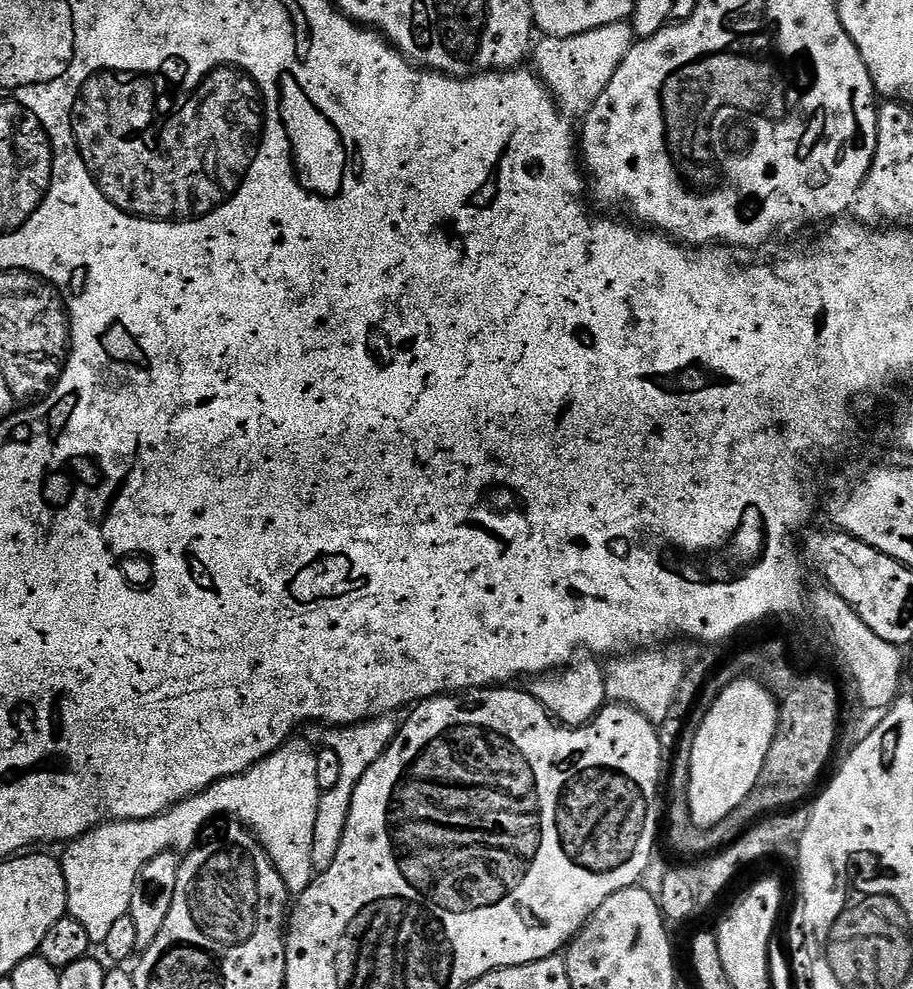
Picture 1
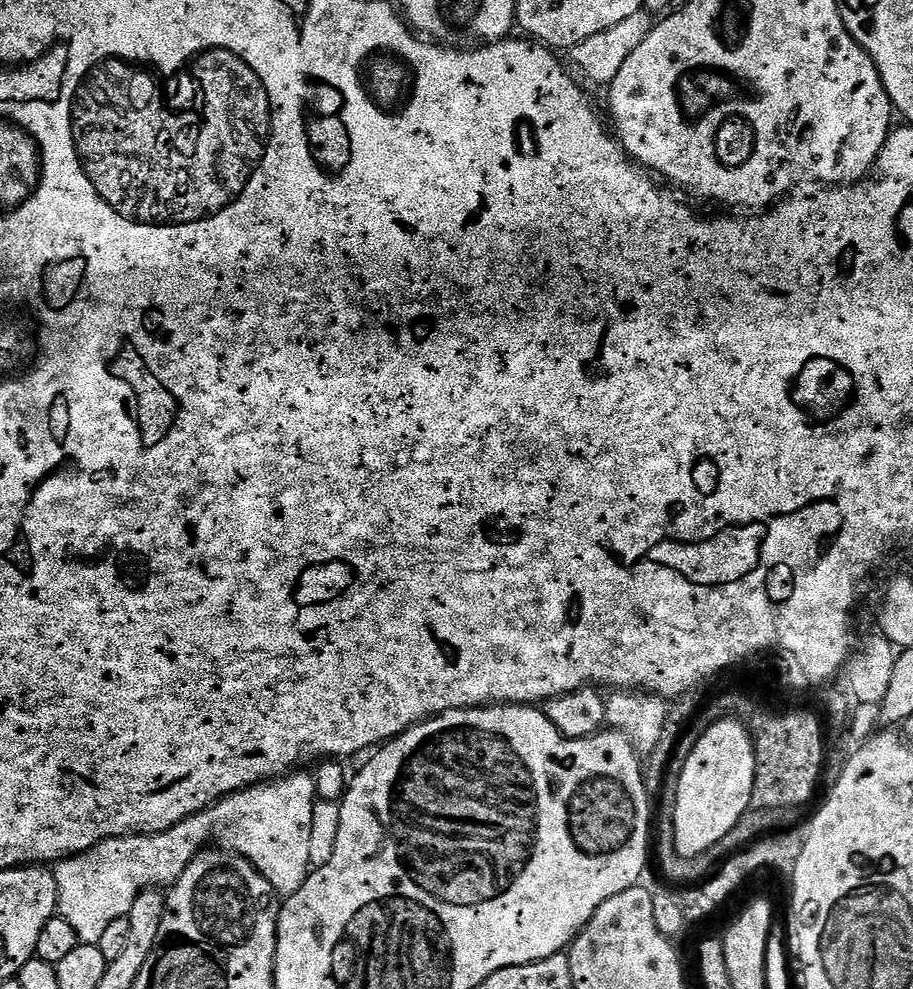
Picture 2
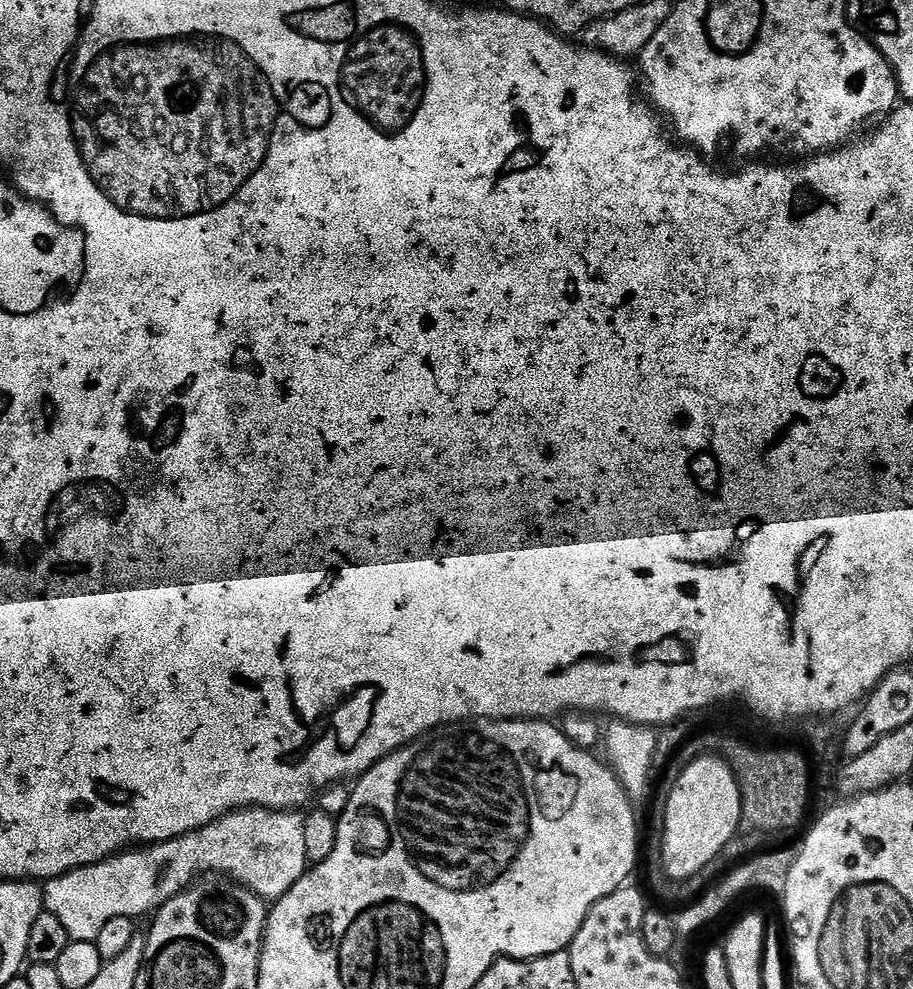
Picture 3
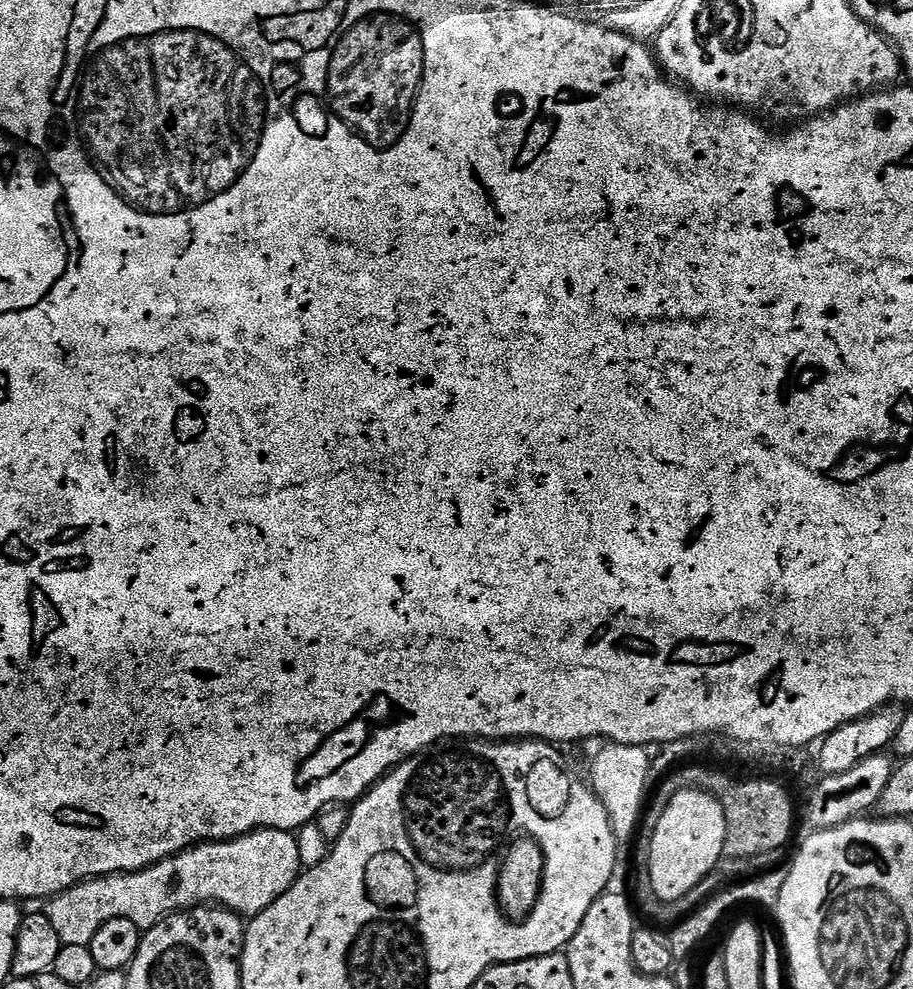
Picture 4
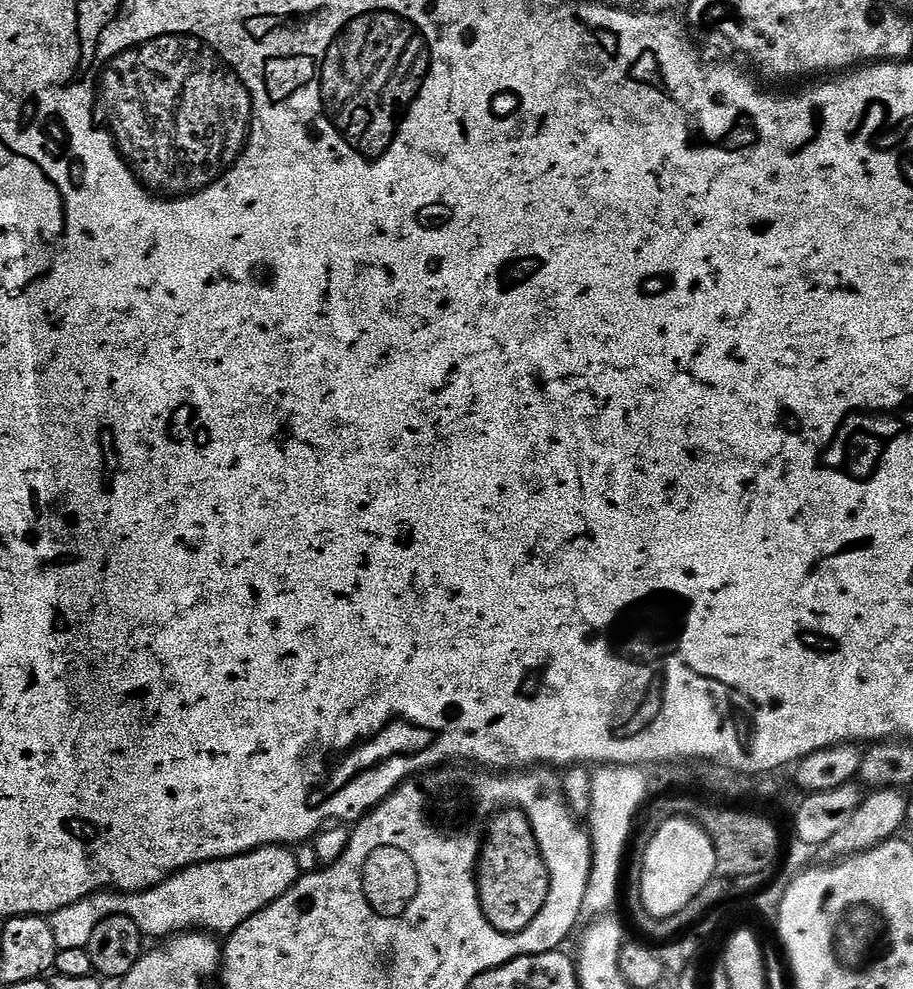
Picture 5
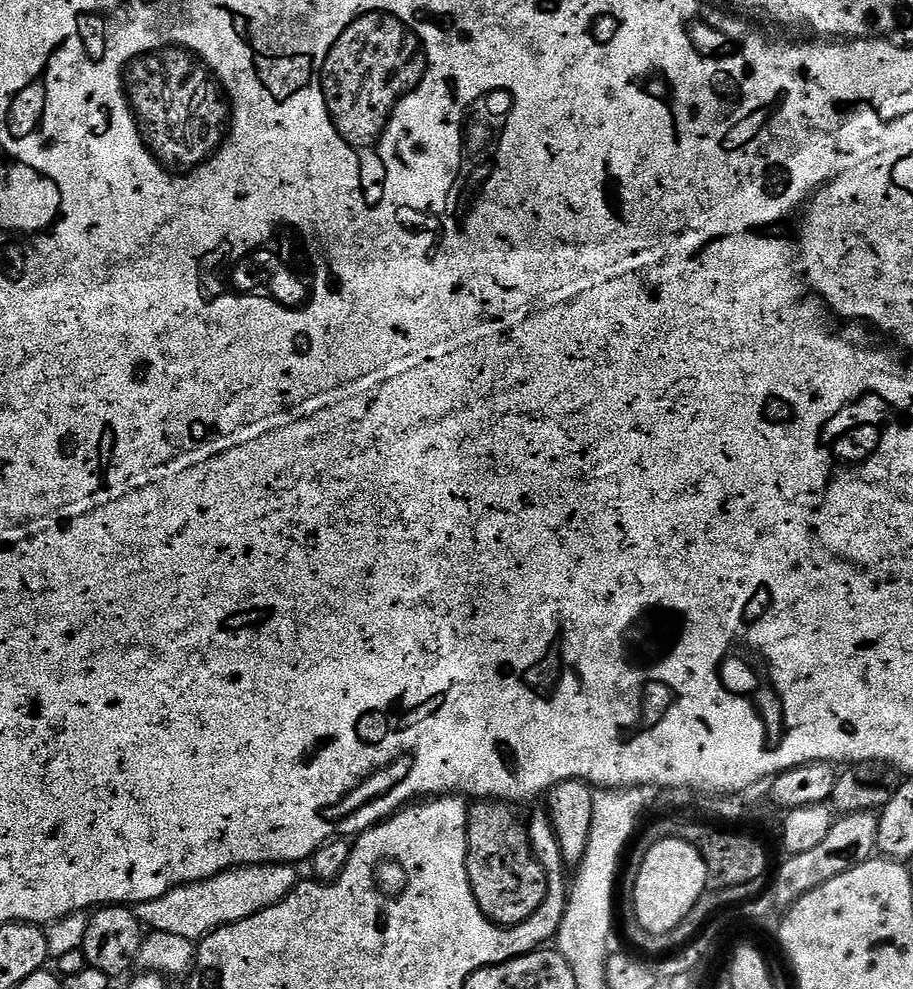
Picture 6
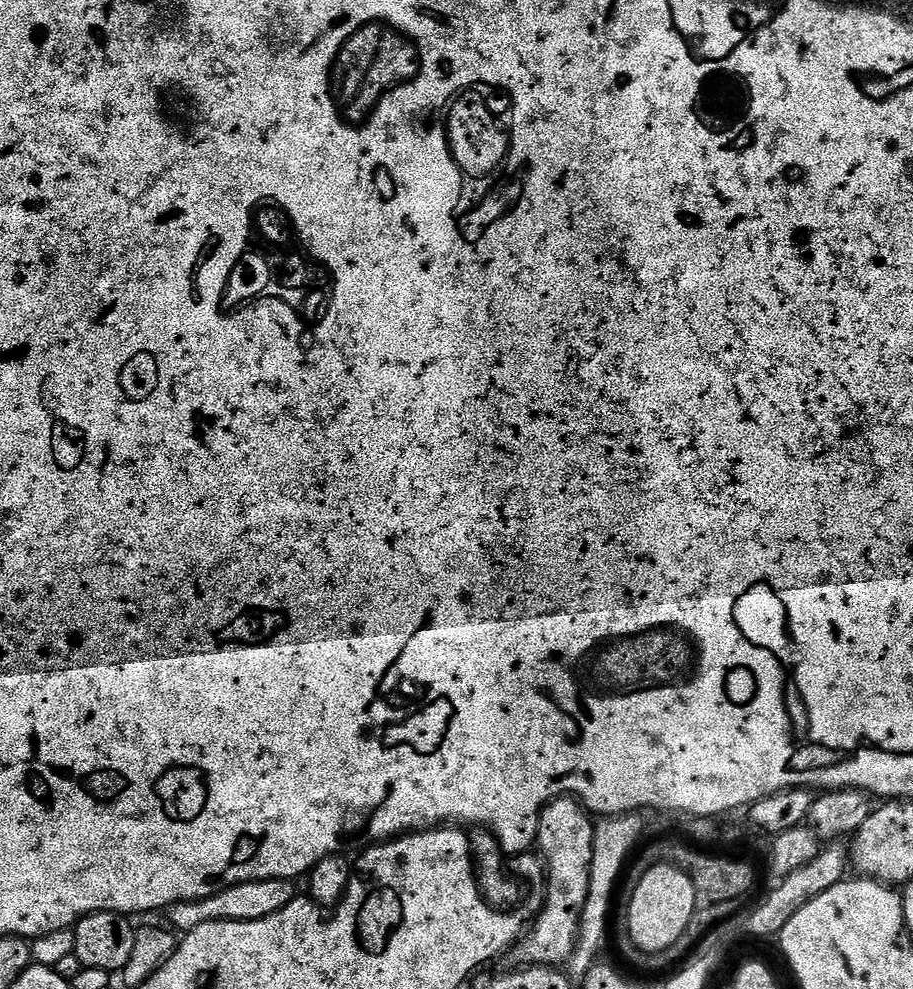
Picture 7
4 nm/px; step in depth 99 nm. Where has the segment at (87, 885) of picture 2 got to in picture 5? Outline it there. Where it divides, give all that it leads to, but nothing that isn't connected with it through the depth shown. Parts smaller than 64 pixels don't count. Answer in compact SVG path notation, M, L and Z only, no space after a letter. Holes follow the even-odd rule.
M311 842L295 845L294 851L288 846L271 844L265 848L255 848L244 856L191 864L145 892L95 892L70 906L62 906L62 910L53 912L47 919L50 930L54 930L56 947L62 951L87 949L94 926L111 916L130 918L148 938L167 938L178 932L193 930L227 934L242 926L246 918L282 898L286 890L296 885L302 873L314 872L317 868L318 854L314 854ZM292 852L296 852L296 856Z

